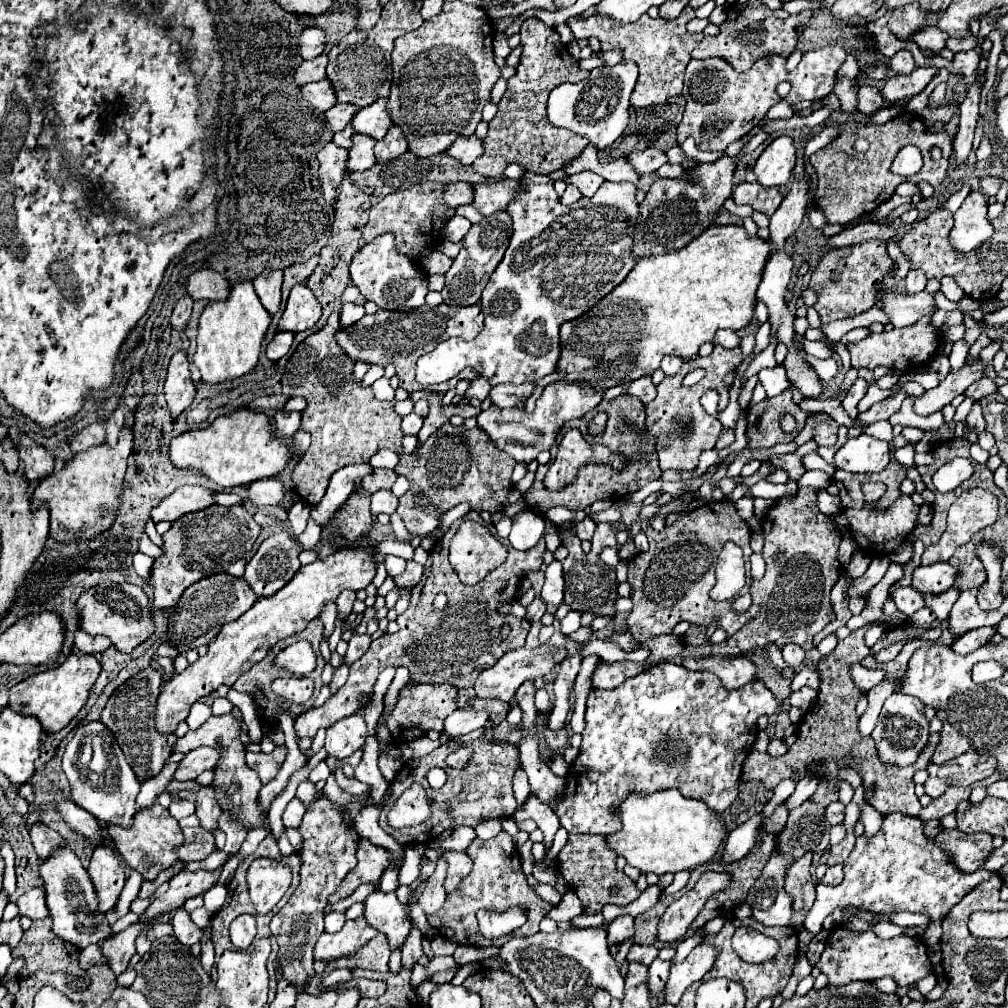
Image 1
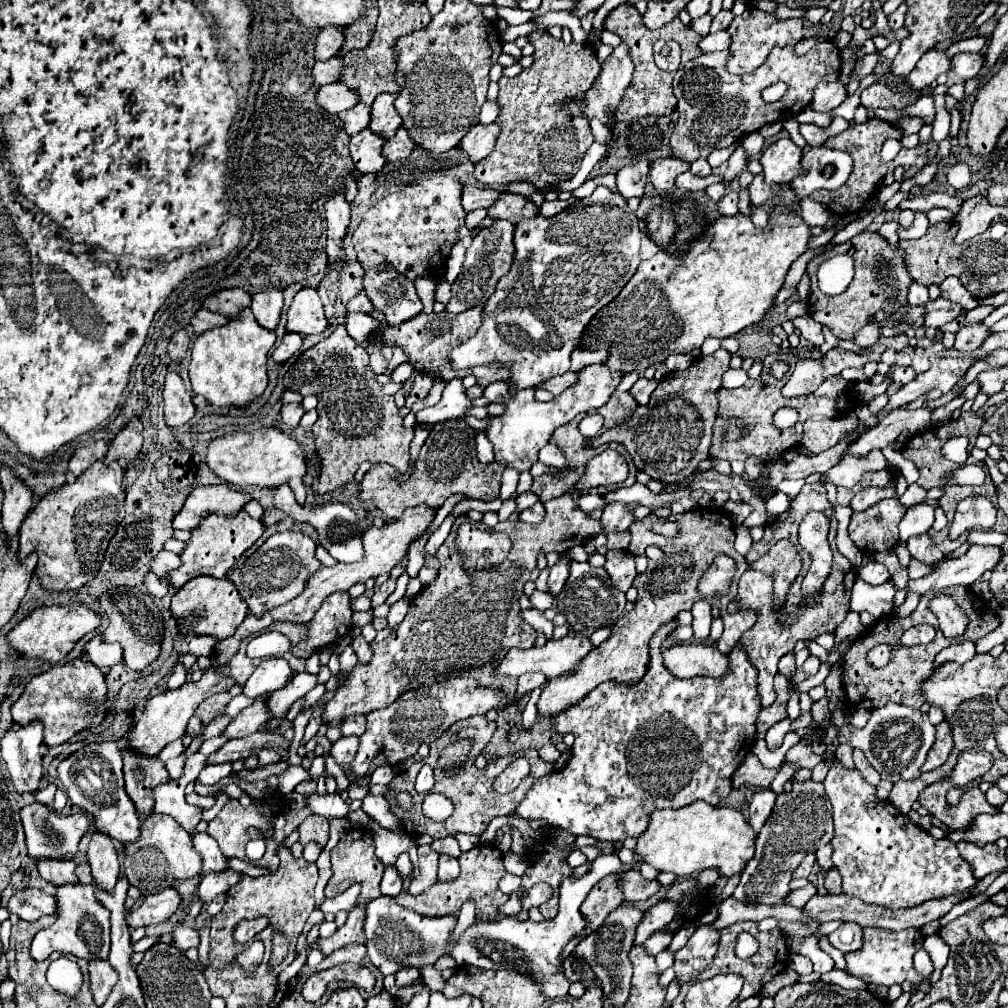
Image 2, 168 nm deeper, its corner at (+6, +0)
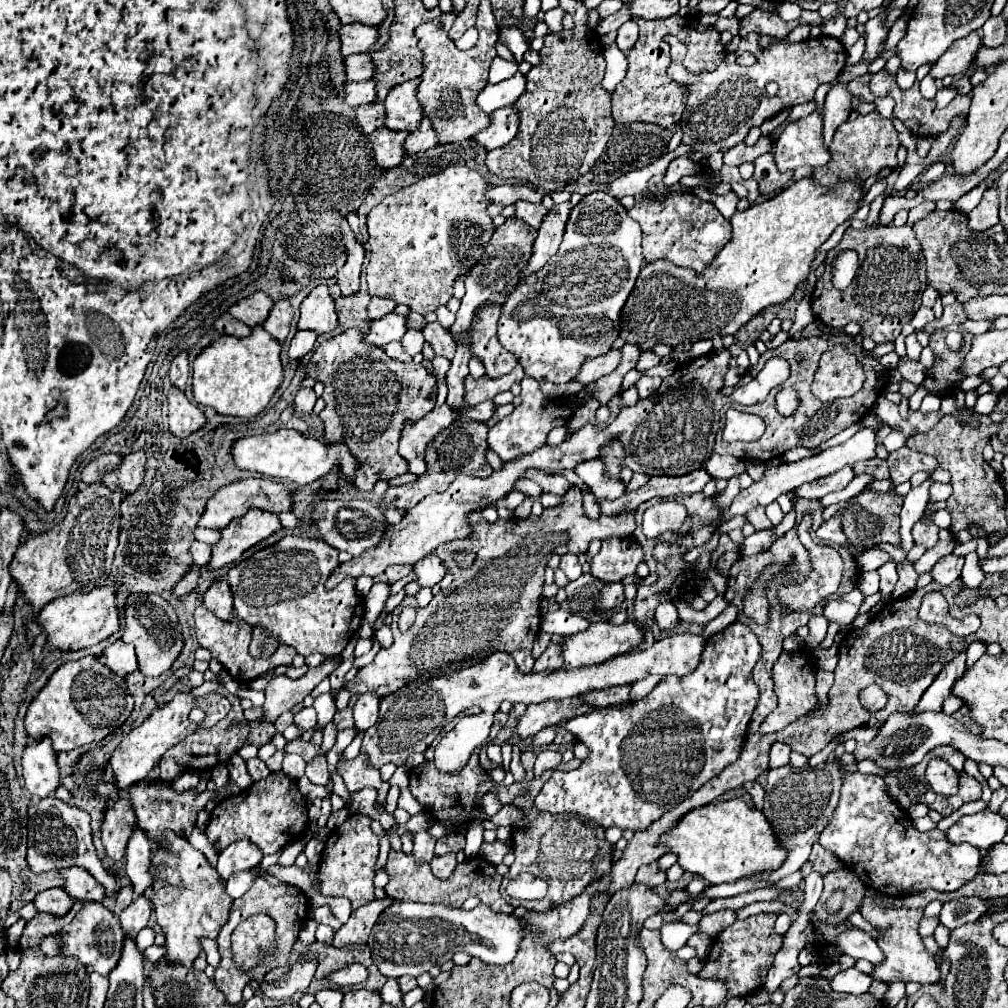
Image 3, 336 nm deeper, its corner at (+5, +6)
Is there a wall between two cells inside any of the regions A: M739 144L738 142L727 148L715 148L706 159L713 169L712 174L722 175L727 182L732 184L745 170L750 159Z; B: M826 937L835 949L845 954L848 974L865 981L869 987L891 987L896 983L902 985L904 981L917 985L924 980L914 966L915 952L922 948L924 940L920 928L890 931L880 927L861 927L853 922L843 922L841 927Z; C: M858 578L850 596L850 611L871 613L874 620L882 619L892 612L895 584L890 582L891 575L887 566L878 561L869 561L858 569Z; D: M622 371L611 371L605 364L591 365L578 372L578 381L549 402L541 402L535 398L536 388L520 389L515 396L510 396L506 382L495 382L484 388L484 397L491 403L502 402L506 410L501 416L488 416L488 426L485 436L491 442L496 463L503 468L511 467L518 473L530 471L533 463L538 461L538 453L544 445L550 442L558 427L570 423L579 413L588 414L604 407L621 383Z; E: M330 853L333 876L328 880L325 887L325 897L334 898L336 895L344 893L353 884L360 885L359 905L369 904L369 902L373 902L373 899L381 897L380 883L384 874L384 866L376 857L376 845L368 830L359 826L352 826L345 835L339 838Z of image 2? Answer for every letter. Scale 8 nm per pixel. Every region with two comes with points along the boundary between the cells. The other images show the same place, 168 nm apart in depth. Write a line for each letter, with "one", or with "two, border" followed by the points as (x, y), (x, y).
A: two, border (739, 146), (726, 159), (713, 169)
B: two, border (864, 927), (862, 929), (861, 947), (858, 950), (845, 954)
C: two, border (858, 578), (862, 578), (874, 585), (889, 582)
D: one
E: one

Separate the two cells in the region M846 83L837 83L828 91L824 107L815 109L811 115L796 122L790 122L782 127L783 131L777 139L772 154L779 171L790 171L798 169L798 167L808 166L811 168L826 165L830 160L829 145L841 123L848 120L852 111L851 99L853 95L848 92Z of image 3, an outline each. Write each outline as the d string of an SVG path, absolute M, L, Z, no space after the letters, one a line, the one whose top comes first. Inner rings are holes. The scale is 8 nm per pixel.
M837 83L828 91L824 107L821 109L822 118L822 143L826 150L841 123L848 120L852 111L851 99L853 95L848 92L846 83Z
M821 109L811 115L782 127L772 154L779 171L790 171L798 167L811 168L826 165L830 151L822 143Z

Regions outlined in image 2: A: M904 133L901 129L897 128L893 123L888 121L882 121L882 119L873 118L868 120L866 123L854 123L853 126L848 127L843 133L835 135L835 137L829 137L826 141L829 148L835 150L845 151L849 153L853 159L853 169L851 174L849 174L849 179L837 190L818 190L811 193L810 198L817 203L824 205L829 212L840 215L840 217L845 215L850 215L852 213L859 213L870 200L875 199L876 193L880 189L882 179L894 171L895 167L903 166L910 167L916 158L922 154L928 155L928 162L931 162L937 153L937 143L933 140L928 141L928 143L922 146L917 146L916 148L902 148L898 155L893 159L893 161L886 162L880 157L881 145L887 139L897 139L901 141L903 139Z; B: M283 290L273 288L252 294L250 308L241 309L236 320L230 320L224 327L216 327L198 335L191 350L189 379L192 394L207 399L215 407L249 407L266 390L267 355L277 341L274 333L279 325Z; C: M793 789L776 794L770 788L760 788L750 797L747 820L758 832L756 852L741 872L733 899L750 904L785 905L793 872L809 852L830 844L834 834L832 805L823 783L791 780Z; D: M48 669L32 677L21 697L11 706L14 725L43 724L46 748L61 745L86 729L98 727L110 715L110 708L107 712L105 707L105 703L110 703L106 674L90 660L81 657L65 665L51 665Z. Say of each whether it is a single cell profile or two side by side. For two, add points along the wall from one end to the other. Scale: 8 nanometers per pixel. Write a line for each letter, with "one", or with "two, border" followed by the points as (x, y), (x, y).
A: one
B: two, border (250, 307), (256, 322), (261, 327), (274, 331)
C: two, border (776, 794), (768, 816), (757, 831)
D: one

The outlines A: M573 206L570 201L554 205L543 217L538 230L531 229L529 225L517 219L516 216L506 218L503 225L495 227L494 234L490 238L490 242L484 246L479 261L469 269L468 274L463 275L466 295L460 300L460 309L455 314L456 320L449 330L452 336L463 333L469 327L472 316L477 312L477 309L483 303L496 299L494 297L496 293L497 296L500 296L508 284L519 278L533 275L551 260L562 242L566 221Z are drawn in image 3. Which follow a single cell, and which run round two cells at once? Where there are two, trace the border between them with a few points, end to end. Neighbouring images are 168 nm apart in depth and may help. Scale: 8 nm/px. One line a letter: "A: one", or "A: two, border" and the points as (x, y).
A: two, border (535, 230), (529, 260), (519, 273), (519, 277)

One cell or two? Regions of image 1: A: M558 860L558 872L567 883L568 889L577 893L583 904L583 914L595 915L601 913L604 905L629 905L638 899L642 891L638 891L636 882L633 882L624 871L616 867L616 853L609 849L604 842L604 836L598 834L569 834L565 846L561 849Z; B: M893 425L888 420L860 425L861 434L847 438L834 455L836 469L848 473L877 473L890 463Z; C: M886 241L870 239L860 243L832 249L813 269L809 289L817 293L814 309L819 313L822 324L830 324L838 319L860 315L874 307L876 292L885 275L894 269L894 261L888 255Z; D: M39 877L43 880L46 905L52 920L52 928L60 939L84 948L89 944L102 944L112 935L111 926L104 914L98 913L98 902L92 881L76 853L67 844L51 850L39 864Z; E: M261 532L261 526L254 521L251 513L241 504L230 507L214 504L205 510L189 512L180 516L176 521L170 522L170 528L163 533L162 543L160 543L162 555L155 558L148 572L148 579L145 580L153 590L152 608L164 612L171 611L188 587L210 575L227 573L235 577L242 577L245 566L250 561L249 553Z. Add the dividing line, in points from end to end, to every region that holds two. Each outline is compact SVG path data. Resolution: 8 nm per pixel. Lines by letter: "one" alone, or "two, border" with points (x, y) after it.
A: one
B: two, border (862, 432), (880, 440), (885, 440), (888, 443)
C: one
D: one
E: one

